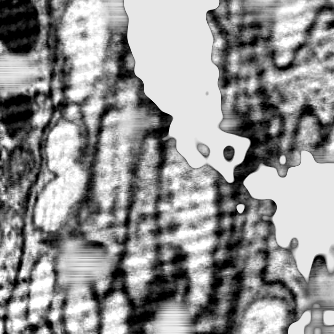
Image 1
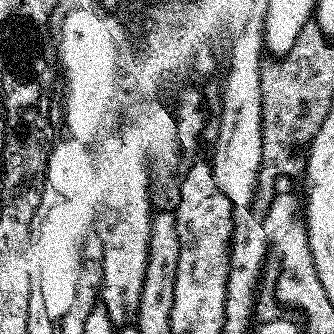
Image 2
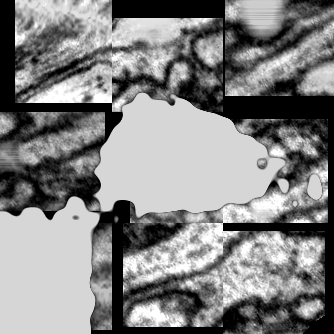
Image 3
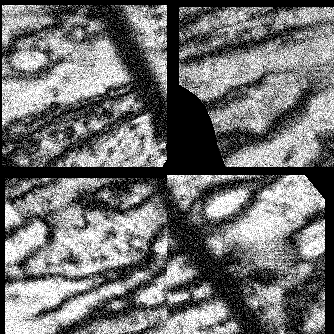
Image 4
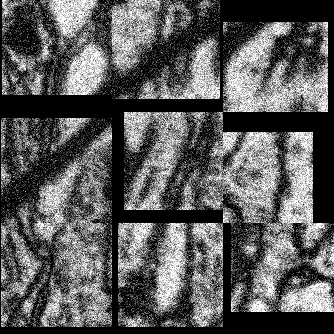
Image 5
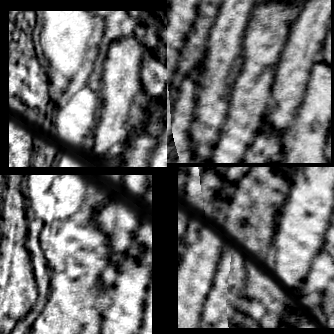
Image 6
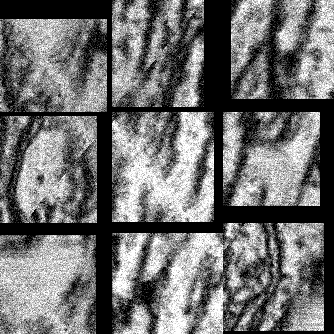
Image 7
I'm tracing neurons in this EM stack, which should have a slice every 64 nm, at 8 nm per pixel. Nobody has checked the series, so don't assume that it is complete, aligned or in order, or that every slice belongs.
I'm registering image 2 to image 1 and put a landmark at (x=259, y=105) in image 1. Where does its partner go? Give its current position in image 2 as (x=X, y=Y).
(x=256, y=81)

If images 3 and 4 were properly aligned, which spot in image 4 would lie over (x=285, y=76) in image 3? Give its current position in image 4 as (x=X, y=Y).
(x=73, y=298)

